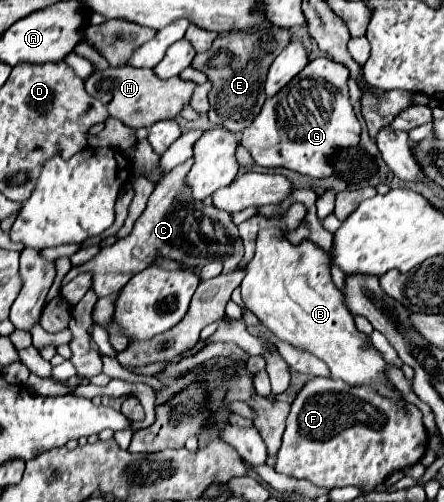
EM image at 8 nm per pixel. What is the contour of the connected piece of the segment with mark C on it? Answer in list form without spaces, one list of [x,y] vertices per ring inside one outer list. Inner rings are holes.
[[[185,161],[171,169],[163,181],[155,187],[155,191],[149,197],[149,203],[141,217],[135,221],[133,231],[115,241],[111,247],[101,247],[101,251],[87,263],[79,267],[71,267],[71,271],[65,275],[61,287],[75,279],[79,273],[89,271],[95,281],[95,293],[97,297],[105,297],[111,293],[117,293],[131,275],[147,269],[155,255],[161,253],[169,259],[181,261],[185,265],[207,265],[211,261],[223,261],[225,273],[237,271],[239,263],[243,259],[243,241],[239,239],[237,225],[233,223],[233,217],[227,213],[205,213],[205,205],[201,201],[193,201],[189,191],[185,189],[185,175],[191,169],[191,163]]]

